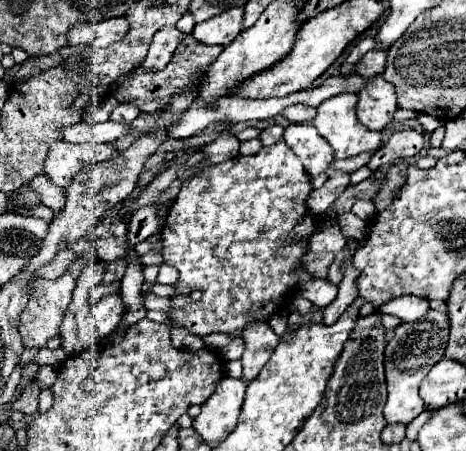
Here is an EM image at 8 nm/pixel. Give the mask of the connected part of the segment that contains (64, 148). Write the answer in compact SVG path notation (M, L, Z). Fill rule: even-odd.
M56 141L48 149L44 171L62 189L68 187L76 171L84 169L88 163L100 163L112 159L118 153L114 143L84 143L74 145L66 141Z

